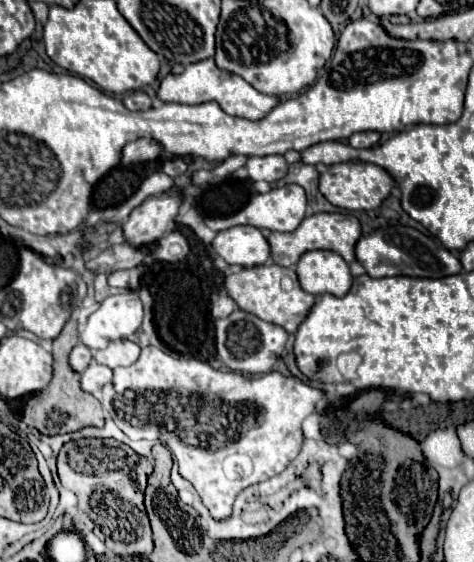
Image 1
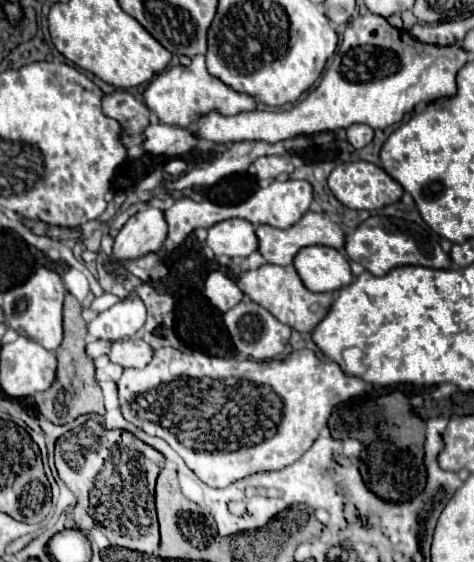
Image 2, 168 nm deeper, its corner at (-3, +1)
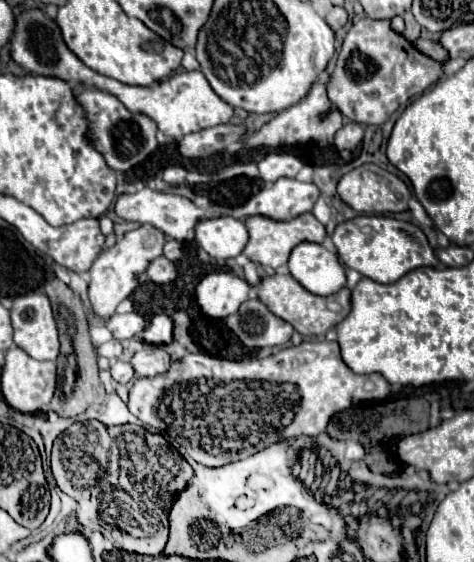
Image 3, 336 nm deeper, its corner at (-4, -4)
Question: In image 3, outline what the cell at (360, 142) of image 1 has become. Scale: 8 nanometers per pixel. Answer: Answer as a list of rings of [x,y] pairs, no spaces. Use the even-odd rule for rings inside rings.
[[[345,123],[337,133],[335,133],[335,139],[333,139],[333,145],[341,151],[341,149],[355,149],[359,143],[363,141],[363,127],[359,123]]]

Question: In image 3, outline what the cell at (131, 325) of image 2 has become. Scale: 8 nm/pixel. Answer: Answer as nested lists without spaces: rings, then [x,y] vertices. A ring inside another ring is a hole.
[[[115,313],[109,321],[107,321],[107,329],[113,333],[115,339],[123,341],[123,339],[133,339],[135,335],[139,335],[143,329],[147,327],[147,319],[139,313],[127,313],[127,315],[119,315]]]

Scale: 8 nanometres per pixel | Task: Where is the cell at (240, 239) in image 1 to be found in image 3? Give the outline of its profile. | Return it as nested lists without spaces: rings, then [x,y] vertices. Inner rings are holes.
[[[235,217],[201,219],[195,225],[197,243],[215,259],[237,257],[247,245],[245,223]]]

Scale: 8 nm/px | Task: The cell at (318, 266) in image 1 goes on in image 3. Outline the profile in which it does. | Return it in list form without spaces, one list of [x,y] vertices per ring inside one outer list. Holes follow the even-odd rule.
[[[311,241],[299,243],[289,257],[289,273],[315,295],[333,295],[345,287],[345,267],[327,247]]]

